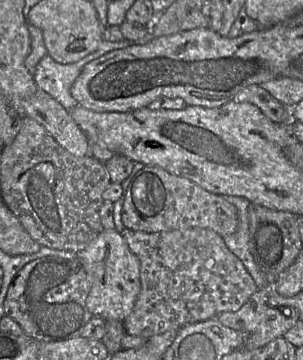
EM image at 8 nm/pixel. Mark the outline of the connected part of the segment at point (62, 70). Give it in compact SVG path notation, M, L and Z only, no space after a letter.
M151 30L138 40L121 40L112 42L103 39L98 49L77 62L61 64L56 62L50 55L46 54L37 64L33 73L37 86L57 100L66 110L72 110L78 103L71 95L71 87L80 75L83 67L115 49L122 49L132 45L145 45L155 37Z

